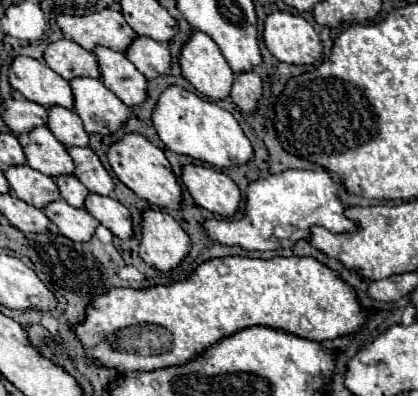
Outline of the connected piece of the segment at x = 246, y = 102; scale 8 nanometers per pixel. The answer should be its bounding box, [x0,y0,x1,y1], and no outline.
[230,71,262,113]

